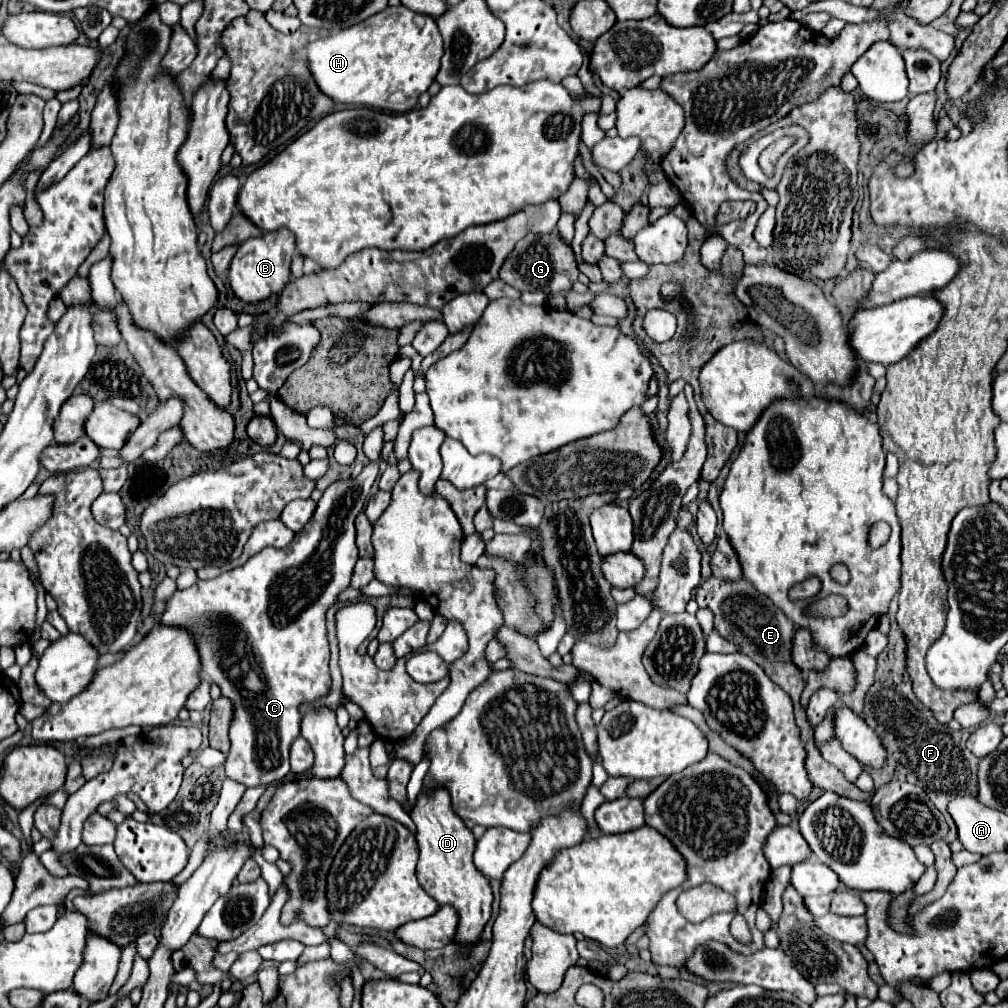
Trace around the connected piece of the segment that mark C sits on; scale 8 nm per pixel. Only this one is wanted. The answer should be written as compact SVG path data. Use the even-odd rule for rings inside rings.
M376 427L370 435L366 435L364 439L364 453L366 457L372 459L370 465L366 465L362 469L362 473L358 477L350 477L350 479L338 479L334 481L322 495L322 499L318 501L318 507L312 515L312 519L308 521L308 525L294 535L292 543L282 547L282 549L276 549L276 547L266 547L262 549L260 553L256 553L254 557L250 557L242 567L236 567L232 571L226 571L222 573L220 577L216 579L208 579L208 581L196 581L192 587L188 589L182 589L182 591L176 591L172 595L172 599L166 603L166 611L164 615L160 617L160 623L164 625L182 625L186 629L190 629L194 633L194 637L198 637L198 647L200 647L200 653L202 653L202 673L204 677L208 677L210 681L214 681L220 689L222 689L222 695L230 697L234 701L234 721L230 725L230 741L232 741L232 747L226 755L226 761L224 761L224 769L226 769L226 775L246 787L260 787L260 785L270 785L274 781L280 781L288 775L290 771L290 765L288 765L288 749L292 745L292 741L300 735L300 713L298 713L298 707L302 703L312 703L316 701L318 697L324 697L326 693L330 693L330 669L328 669L328 661L330 661L330 649L328 649L328 639L326 639L326 611L336 603L336 597L340 591L344 591L348 585L350 585L350 577L352 577L352 571L354 571L354 565L358 561L358 547L356 547L356 529L354 529L354 519L358 517L358 513L364 509L364 505L368 503L368 495L370 495L370 487L378 475L378 455L382 451L382 427Z

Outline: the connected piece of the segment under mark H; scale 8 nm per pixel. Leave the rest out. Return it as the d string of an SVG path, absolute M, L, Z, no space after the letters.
M404 5L388 7L382 13L376 13L374 17L350 29L332 33L330 37L318 39L308 45L310 69L314 73L314 79L318 81L318 87L328 97L353 108L370 108L394 113L406 113L416 107L418 97L434 83L442 55L444 55L444 41L436 21Z

